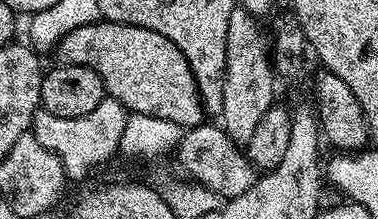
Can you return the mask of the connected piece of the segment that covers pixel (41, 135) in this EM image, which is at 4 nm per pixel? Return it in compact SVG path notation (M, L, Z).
M105 97L99 108L87 112L87 116L55 116L55 112L38 109L33 118L31 133L47 152L55 152L65 169L66 179L81 182L92 170L100 168L104 162L118 157L123 140L123 128L127 128L130 111L125 109L118 98Z

